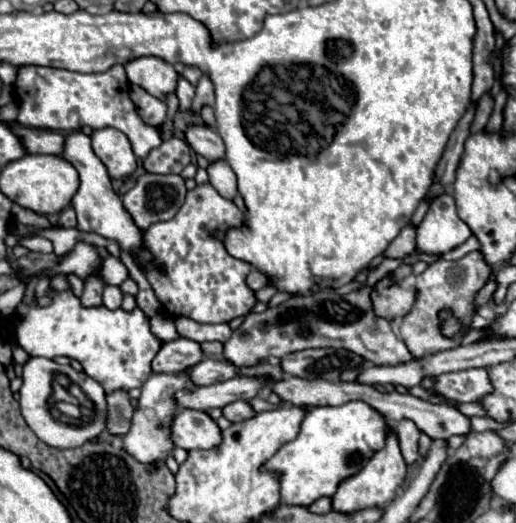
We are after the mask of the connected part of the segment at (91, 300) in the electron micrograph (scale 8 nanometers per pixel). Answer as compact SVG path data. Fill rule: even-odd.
M99 271L93 273L91 277L87 277L85 279L85 291L83 291L83 297L81 297L83 307L99 307L99 305L103 305L103 301L101 301L103 287L105 287L105 283L99 277Z

